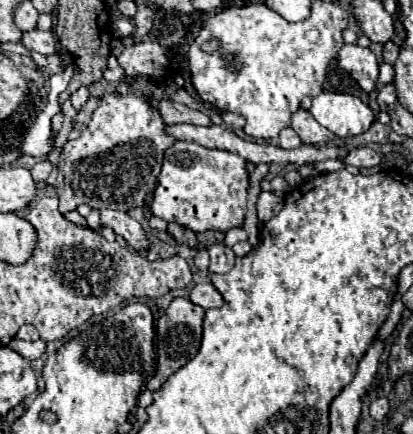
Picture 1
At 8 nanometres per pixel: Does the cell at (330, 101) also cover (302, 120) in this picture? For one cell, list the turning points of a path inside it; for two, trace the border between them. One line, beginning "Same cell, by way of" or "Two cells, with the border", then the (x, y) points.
Two cells, with the border (309, 110), (310, 114), (324, 128), (327, 128), (338, 137), (338, 140)

